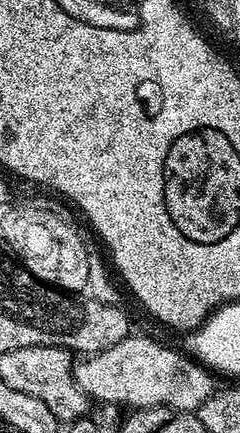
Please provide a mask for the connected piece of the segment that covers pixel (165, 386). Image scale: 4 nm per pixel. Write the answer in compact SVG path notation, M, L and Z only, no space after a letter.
M131 334L108 350L79 359L74 379L78 389L94 402L128 404L132 410L175 408L178 412L194 412L215 391L216 384L210 381L211 373L203 365L179 352L150 336Z

